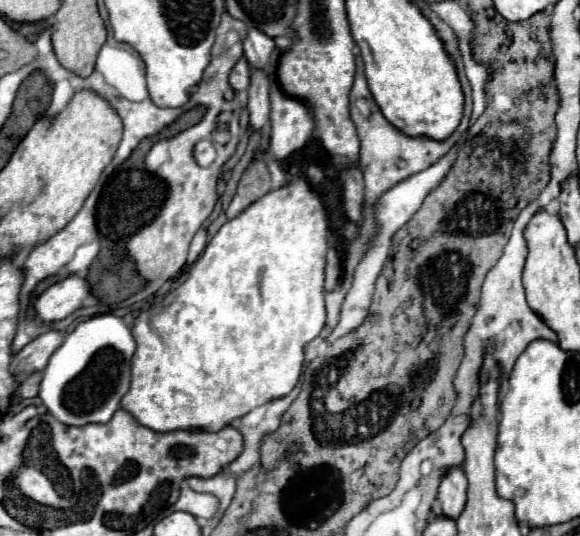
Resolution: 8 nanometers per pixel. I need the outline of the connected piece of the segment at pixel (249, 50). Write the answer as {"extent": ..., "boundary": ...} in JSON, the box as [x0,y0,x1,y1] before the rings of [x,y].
{"extent":[244,27,276,71],"boundary":[[[256,27],[248,29],[248,33],[244,37],[244,57],[248,59],[250,67],[258,67],[258,69],[266,71],[268,57],[272,55],[274,49],[276,49],[276,45],[274,45],[272,37],[258,31]]]}

